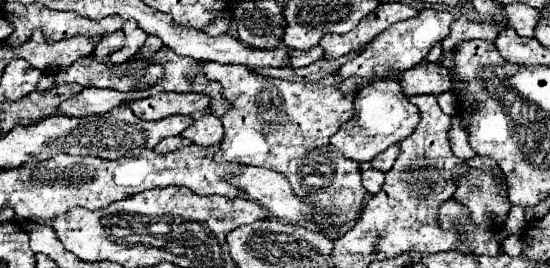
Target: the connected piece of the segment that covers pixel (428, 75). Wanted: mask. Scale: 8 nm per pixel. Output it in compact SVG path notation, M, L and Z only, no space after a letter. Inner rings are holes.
M421 61L417 67L405 71L399 77L399 85L407 97L413 95L439 95L451 91L451 75L439 63Z

